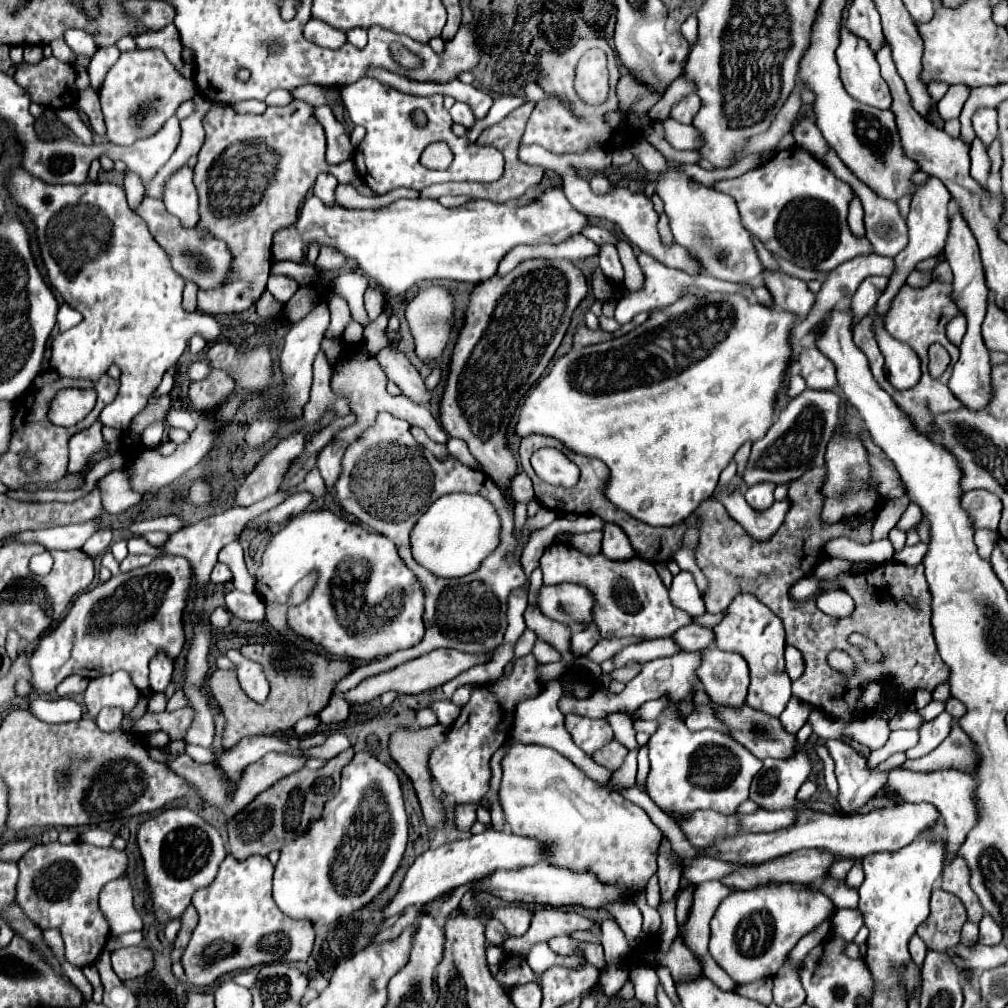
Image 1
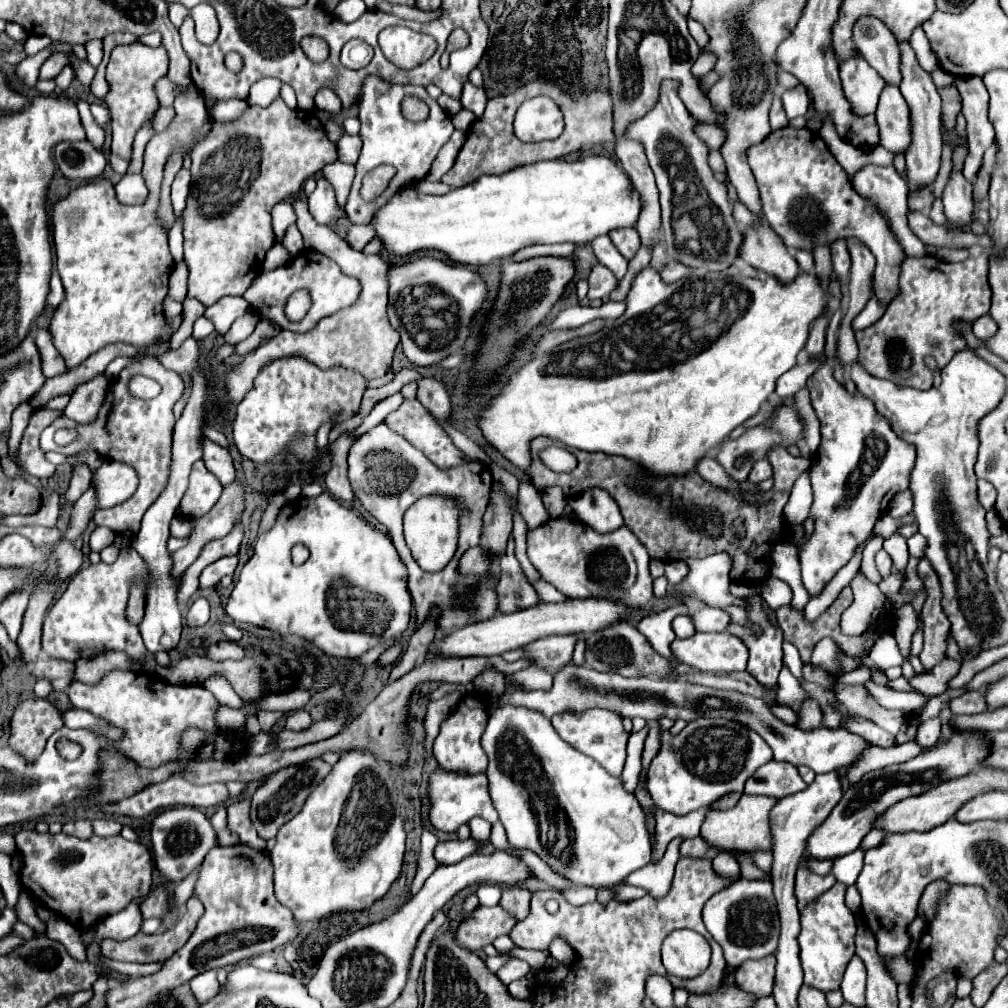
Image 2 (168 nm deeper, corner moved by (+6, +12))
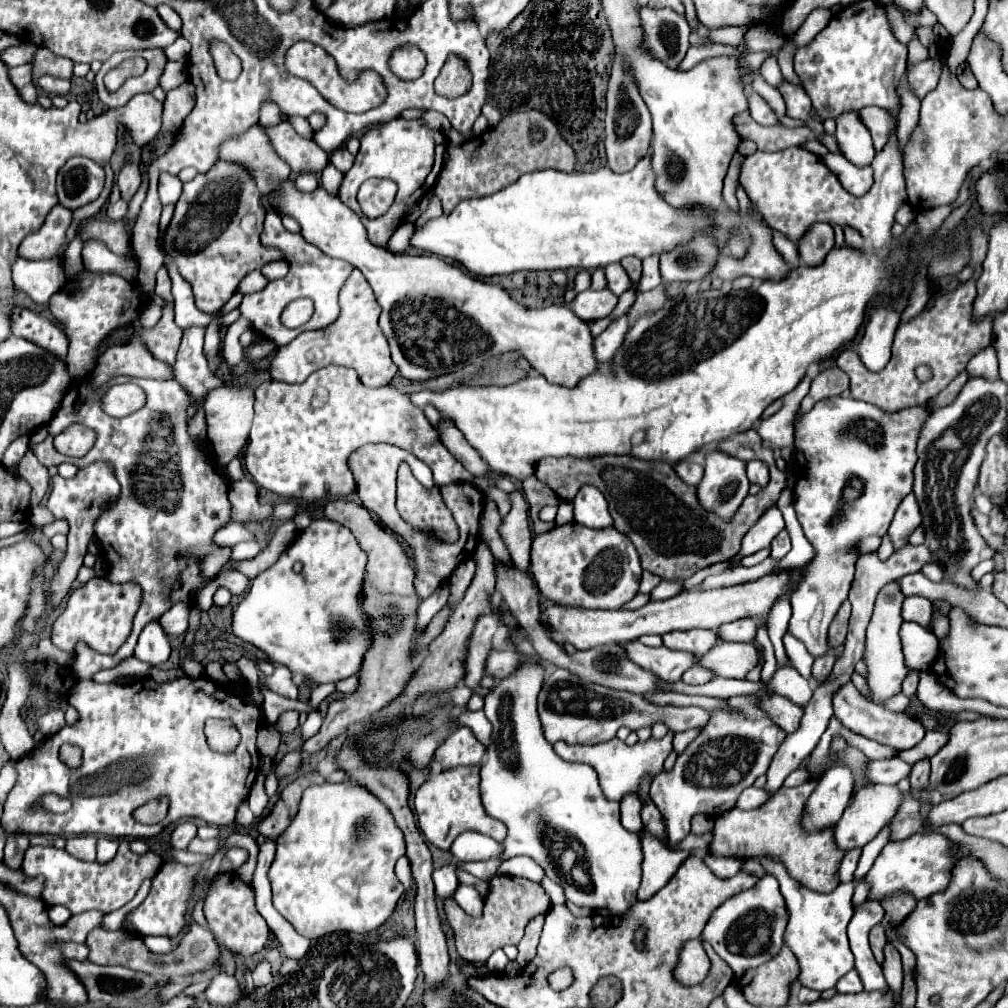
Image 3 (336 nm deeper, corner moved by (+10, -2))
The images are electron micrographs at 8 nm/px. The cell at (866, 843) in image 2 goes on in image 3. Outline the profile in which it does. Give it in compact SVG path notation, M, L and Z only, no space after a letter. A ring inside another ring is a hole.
M909 778L902 779L897 785L906 794L906 798L904 798L904 806L900 806L896 818L890 824L890 842L910 838L912 834L920 832L922 826L922 814L920 814L922 806L918 802L912 802Z

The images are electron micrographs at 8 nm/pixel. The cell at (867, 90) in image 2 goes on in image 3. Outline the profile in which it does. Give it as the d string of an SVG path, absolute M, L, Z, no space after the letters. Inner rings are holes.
M856 110L844 112L836 118L836 140L842 154L856 166L866 166L876 156L870 132Z

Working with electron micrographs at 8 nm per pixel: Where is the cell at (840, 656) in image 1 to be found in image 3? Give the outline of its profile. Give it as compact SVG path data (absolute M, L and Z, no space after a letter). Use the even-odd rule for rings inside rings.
M784 634L784 648L788 658L792 660L792 666L804 676L804 678L812 678L812 656L808 654L808 650L804 644L794 638L792 634Z

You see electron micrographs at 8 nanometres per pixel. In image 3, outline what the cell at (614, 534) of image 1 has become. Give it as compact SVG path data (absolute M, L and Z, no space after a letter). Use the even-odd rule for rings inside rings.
M594 486L580 488L580 494L574 498L574 520L592 530L604 530L612 526L612 516L600 490Z

